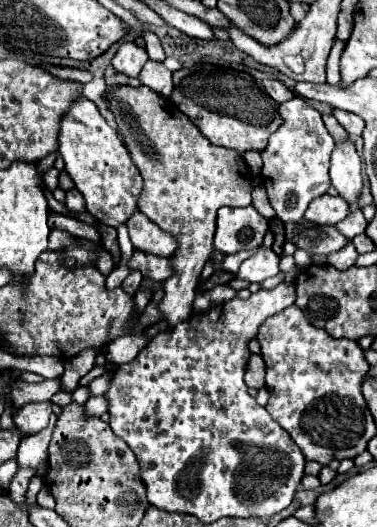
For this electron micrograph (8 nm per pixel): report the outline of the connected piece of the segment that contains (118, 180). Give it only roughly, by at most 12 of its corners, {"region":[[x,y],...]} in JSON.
{"region":[[83,95],[61,117],[59,155],[87,213],[119,227],[143,179]]}

